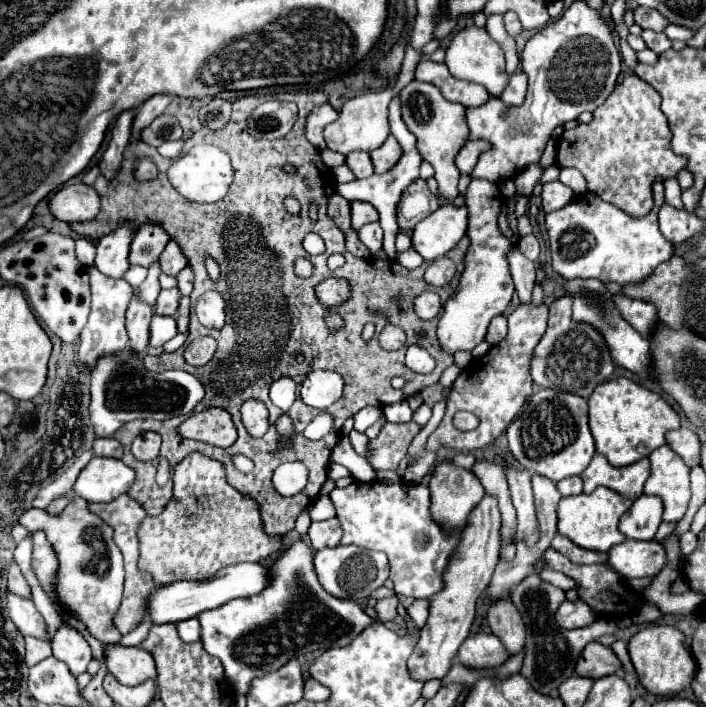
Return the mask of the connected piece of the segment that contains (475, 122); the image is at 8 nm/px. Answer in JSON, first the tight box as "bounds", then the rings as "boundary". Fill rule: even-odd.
{"bounds":[466,1,622,183],"boundary":[[[586,1],[572,3],[560,19],[556,19],[550,25],[546,25],[544,29],[540,29],[526,43],[526,47],[522,51],[522,69],[528,75],[526,101],[522,105],[508,106],[499,98],[492,97],[480,107],[466,109],[466,121],[468,121],[468,129],[470,129],[468,141],[482,139],[482,141],[489,141],[492,144],[488,151],[484,151],[484,155],[480,155],[472,177],[500,183],[500,181],[516,177],[530,163],[536,163],[556,125],[564,125],[566,121],[576,119],[582,111],[594,111],[598,105],[604,103],[604,99],[612,93],[612,89],[616,85],[620,65],[622,65],[620,51],[612,39],[612,33],[608,31],[608,27],[602,19],[602,13],[590,9],[586,5]]]}

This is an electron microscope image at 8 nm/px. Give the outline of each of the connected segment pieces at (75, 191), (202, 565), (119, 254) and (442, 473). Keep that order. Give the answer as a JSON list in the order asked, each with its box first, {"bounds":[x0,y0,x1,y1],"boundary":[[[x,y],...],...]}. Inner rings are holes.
[{"bounds":[50,181,100,223],"boundary":[[[82,181],[68,183],[50,199],[50,211],[66,223],[90,221],[100,211],[100,197],[92,185]]]},{"bounds":[138,453,282,585],"boundary":[[[190,453],[184,461],[180,461],[174,467],[172,481],[174,481],[174,491],[166,509],[158,517],[146,517],[138,529],[138,537],[140,537],[138,567],[142,571],[150,571],[156,585],[186,581],[186,579],[202,581],[212,577],[218,569],[226,565],[244,563],[244,561],[264,561],[266,557],[270,557],[270,553],[280,553],[282,549],[280,537],[270,537],[262,531],[258,503],[234,491],[234,487],[226,483],[224,467],[218,461],[202,453]]]},{"bounds":[96,223,134,277],"boundary":[[[122,223],[122,227],[116,227],[116,231],[104,235],[98,241],[98,253],[96,253],[96,267],[104,271],[108,277],[122,277],[130,263],[130,243],[134,237],[134,227],[130,223]]]},{"bounds":[428,459,484,529],"boundary":[[[446,459],[446,461],[436,463],[428,487],[430,487],[430,493],[432,493],[432,515],[446,529],[460,527],[468,519],[468,515],[472,513],[472,509],[484,497],[484,487],[482,487],[480,479],[472,471],[462,469],[462,467],[456,467],[452,463],[452,459]]]}]

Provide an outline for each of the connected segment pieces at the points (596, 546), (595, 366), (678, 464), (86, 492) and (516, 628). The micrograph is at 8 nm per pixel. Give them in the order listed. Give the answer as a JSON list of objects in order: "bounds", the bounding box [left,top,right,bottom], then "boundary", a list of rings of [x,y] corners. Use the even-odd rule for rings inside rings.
[{"bounds":[558,487,632,551],"boundary":[[[598,487],[594,493],[562,497],[558,503],[558,533],[572,539],[578,547],[590,551],[608,551],[610,547],[622,543],[626,537],[618,529],[620,517],[630,509],[632,501],[612,489]]]},{"bounds":[530,295,616,399],"boundary":[[[564,295],[556,299],[550,305],[548,329],[530,359],[530,375],[534,383],[540,387],[550,387],[588,399],[594,387],[604,383],[614,373],[614,369],[616,363],[612,363],[612,355],[600,331],[596,331],[596,327],[588,323],[576,323],[572,319],[572,297]]]},{"bounds":[644,445,690,523],"boundary":[[[668,445],[654,449],[650,453],[650,463],[650,477],[644,485],[644,493],[662,497],[664,521],[678,523],[690,503],[690,469]]]},{"bounds":[74,457,136,501],"boundary":[[[92,457],[80,471],[74,491],[86,501],[112,501],[132,487],[136,475],[120,459]]]},{"bounds":[488,597,526,655],"boundary":[[[502,597],[490,603],[488,625],[492,633],[496,633],[498,639],[504,643],[504,647],[510,651],[510,655],[518,653],[524,647],[526,627],[510,597]]]}]

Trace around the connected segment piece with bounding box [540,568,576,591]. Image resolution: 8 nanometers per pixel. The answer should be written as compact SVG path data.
M544 569L540 573L540 577L542 580L561 588L563 591L576 588L576 582L573 579L553 569Z

